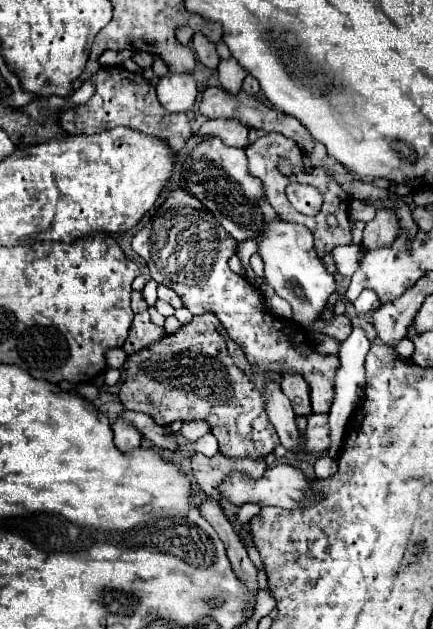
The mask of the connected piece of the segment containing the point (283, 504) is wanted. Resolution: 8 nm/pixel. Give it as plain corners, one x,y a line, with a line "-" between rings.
274,465
268,469
268,473
260,479
252,479
250,475
246,475
244,471
232,471
222,483
220,483
220,495
224,499
228,499
232,505
244,505
244,503
256,503
260,507
272,505
272,507
280,507
280,509
292,509
298,507
302,503
312,503
312,495
308,493
308,481
304,477
304,473
296,467
290,465

